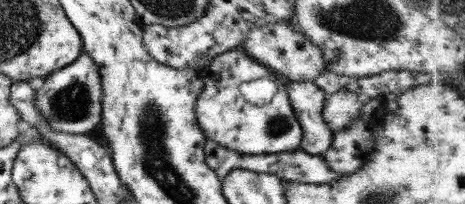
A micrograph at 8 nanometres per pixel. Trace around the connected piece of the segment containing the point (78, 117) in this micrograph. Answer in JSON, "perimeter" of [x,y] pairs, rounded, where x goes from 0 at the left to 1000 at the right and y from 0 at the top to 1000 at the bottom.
{"perimeter":[[[183,255],[140,333],[92,382],[90,422],[73,441],[73,520],[108,632],[140,657],[183,657],[213,627],[217,431],[211,348]]]}

